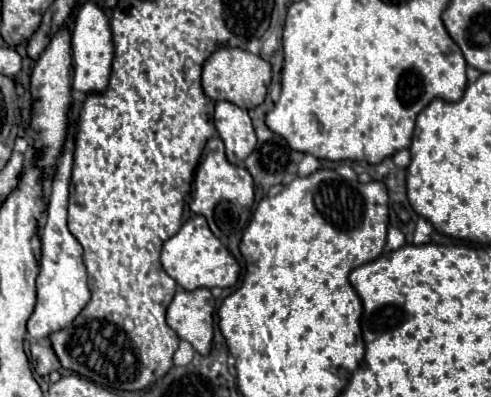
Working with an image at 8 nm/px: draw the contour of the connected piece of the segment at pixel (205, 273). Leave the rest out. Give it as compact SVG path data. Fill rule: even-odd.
M192 216L182 224L182 228L164 242L162 246L162 266L168 272L170 278L178 282L184 290L196 290L196 288L230 288L236 284L240 266L234 260L234 256L228 252L226 246L210 232L204 216Z

